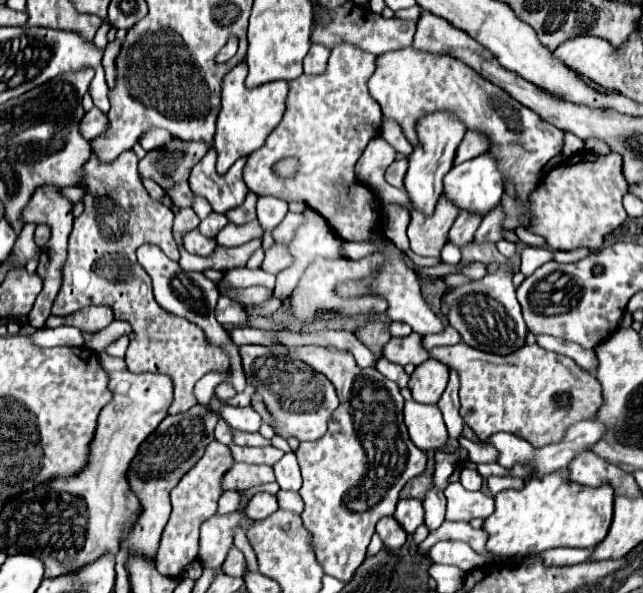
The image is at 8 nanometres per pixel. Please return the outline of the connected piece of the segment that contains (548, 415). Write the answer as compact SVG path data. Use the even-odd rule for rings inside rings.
M464 342L430 348L428 354L458 372L460 414L480 440L496 432L510 432L542 448L560 442L566 426L592 420L594 410L602 404L602 388L590 372L582 370L572 358L562 358L538 344L522 346L508 356L472 350Z

